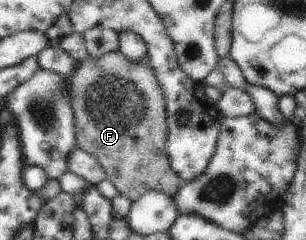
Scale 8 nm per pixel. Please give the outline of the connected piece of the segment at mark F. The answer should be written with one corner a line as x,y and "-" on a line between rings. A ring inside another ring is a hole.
119,50
100,58
89,56
68,80
75,116
76,146
96,157
105,170
106,178
118,189
119,194
129,198
132,203
148,191
162,191
174,197
184,182
172,170
165,151
169,128
164,93
146,61
131,61

